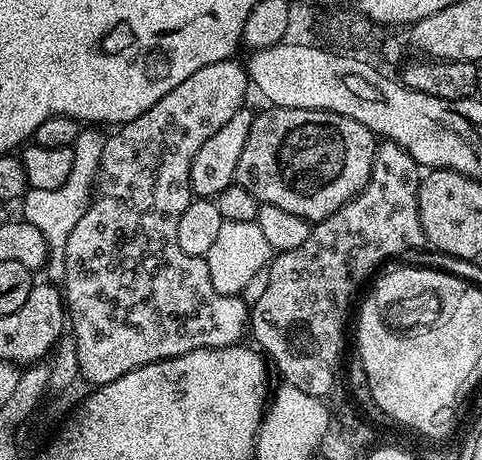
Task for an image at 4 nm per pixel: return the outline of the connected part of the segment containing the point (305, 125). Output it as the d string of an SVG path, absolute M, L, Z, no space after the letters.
M267 106L267 109L256 115L253 126L249 130L249 138L245 138L245 150L241 150L241 159L237 162L235 183L240 184L249 194L253 194L260 204L281 206L281 210L289 210L289 214L297 214L302 220L318 222L333 214L343 204L348 204L358 192L369 182L369 174L375 157L376 137L361 122L353 122L353 118L345 118L341 114L322 112L321 110L293 110L292 108L277 108Z

